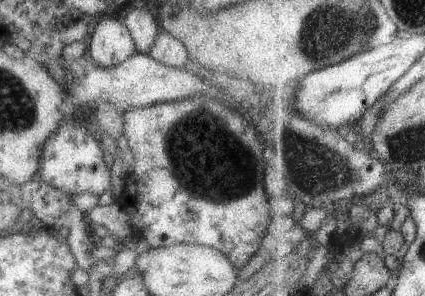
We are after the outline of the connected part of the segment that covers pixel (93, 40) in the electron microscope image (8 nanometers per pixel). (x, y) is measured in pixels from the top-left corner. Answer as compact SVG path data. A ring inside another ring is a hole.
M98 16L94 32L86 40L86 55L101 67L120 64L135 53L132 36L126 25L110 16Z

